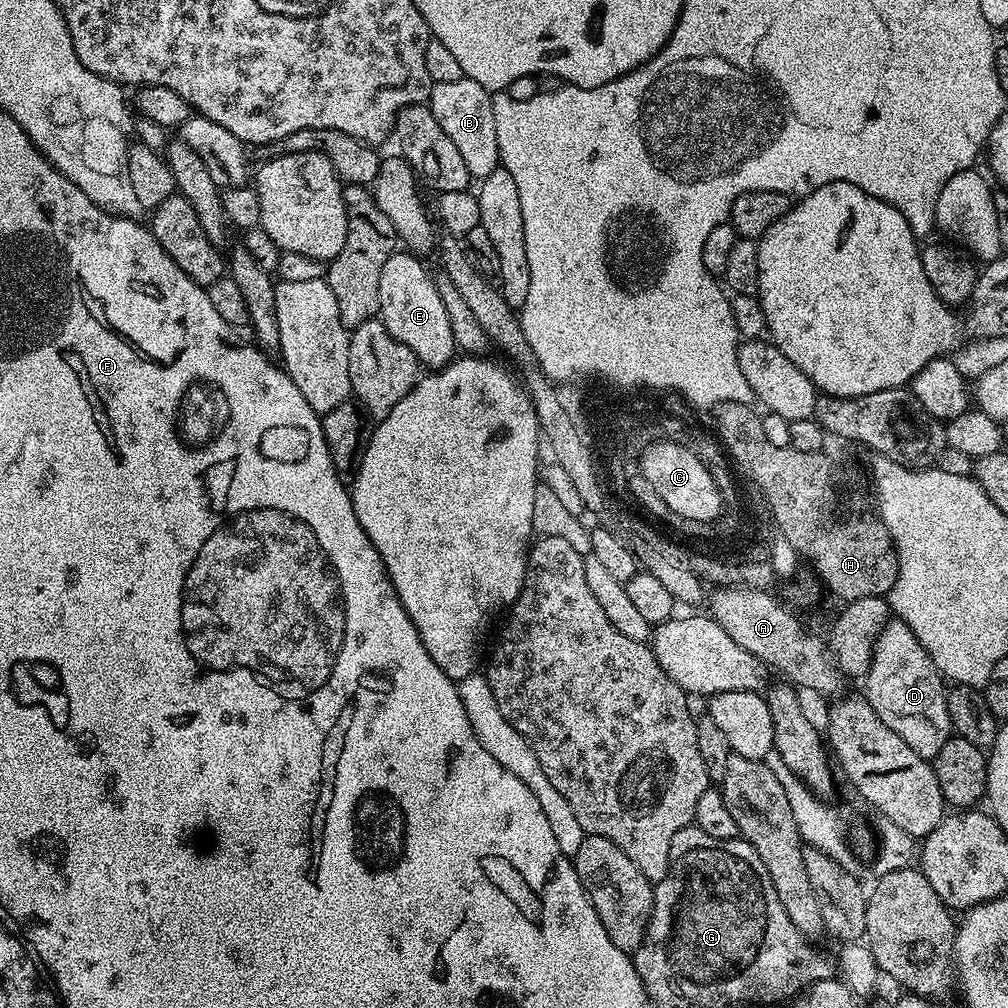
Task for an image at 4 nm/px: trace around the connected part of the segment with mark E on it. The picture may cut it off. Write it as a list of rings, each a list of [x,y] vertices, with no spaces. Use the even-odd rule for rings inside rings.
[[[396,250],[386,266],[382,266],[382,278],[378,286],[378,319],[384,323],[386,330],[390,330],[394,339],[402,342],[402,346],[410,346],[425,369],[439,370],[452,363],[458,346],[454,342],[454,334],[450,334],[450,318],[446,318],[446,306],[442,306],[442,298],[438,298],[433,273],[428,273],[420,260],[423,259],[419,255]]]

